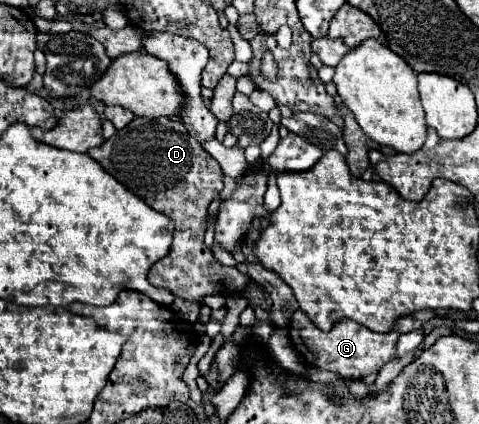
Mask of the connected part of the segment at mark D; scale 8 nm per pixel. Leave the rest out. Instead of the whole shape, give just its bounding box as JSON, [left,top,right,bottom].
[87,116,251,302]

